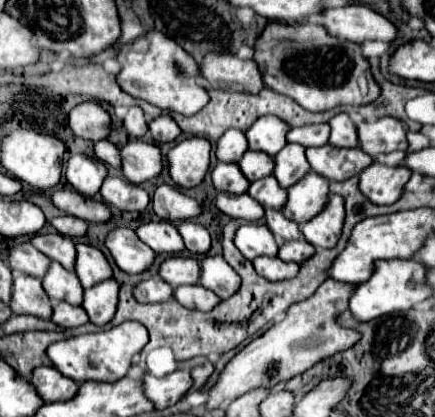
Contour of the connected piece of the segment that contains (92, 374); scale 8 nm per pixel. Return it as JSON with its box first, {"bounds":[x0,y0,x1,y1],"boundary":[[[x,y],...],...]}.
{"bounds":[48,321,148,383],"boundary":[[[130,321],[130,323],[116,325],[112,329],[100,331],[100,333],[78,335],[78,337],[70,337],[70,339],[52,343],[48,347],[48,357],[62,375],[78,383],[86,383],[86,381],[114,383],[128,373],[132,365],[132,357],[140,353],[146,343],[148,343],[146,327],[142,327],[138,321]]]}

